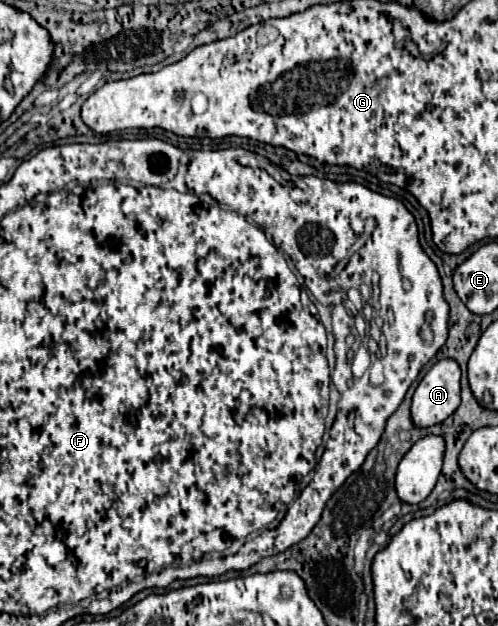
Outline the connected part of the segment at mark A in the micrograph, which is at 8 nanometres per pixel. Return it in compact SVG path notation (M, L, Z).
M438 360L420 380L412 398L412 420L420 428L442 424L460 406L460 376L456 360Z

